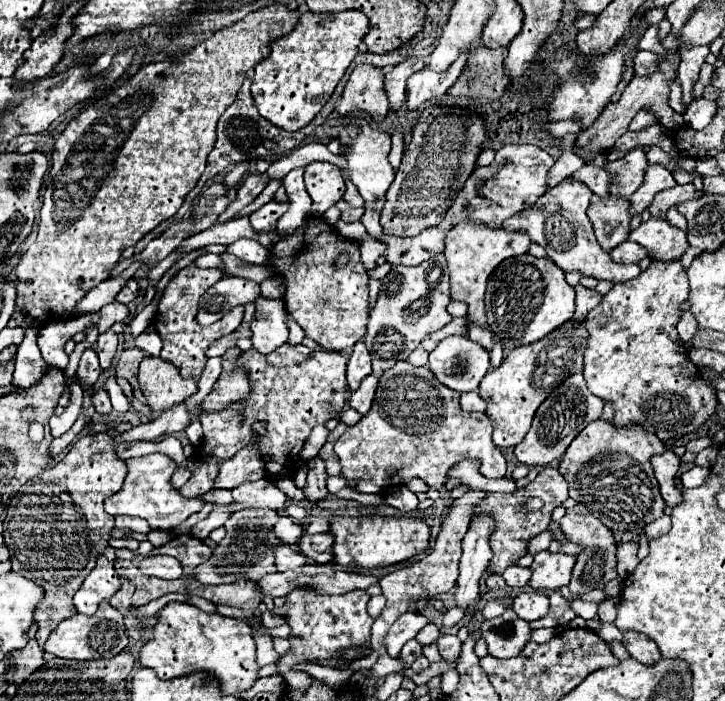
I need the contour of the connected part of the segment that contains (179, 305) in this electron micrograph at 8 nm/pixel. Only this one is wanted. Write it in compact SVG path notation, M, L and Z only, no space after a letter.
M189 265L185 269L181 269L167 285L161 301L159 301L159 311L155 317L155 329L163 339L163 349L161 349L161 357L175 363L181 373L185 373L187 377L199 379L205 363L207 363L207 349L213 341L217 341L219 337L229 335L239 327L244 316L244 307L237 306L233 308L221 321L217 321L211 327L199 327L197 321L193 319L193 271L197 271L195 265Z

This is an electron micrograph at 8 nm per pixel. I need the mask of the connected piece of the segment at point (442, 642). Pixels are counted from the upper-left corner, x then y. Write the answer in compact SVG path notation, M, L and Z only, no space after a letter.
M441 633L437 639L437 647L439 647L439 653L443 659L455 661L459 657L459 651L461 651L461 641L457 639L457 635Z

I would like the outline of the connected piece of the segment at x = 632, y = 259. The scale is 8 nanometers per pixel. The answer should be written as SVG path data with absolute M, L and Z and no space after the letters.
M623 241L621 245L617 245L613 251L609 251L611 259L617 261L617 263L639 263L647 251L639 245L639 243L633 243L633 241Z

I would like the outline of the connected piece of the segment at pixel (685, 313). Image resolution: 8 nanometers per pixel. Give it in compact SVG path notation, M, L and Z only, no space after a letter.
M683 301L681 303L681 319L679 319L677 331L679 331L679 337L683 341L687 341L687 343L691 343L691 337L697 331L697 323L693 319L693 313L689 311L689 301Z

